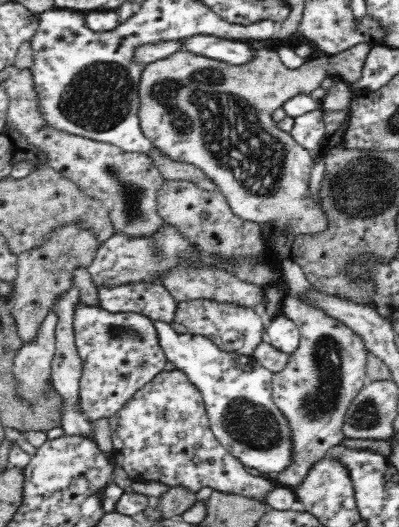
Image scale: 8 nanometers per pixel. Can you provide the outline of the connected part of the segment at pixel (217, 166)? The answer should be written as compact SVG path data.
M365 43L350 47L345 51L336 53L335 55L325 55L314 60L309 58L305 64L297 69L287 69L285 65L281 63L279 54L275 50L269 48L254 50L254 58L247 62L245 65L229 65L229 63L223 63L223 61L217 61L217 59L209 59L201 54L191 53L189 51L178 51L173 53L165 59L154 61L153 63L146 64L143 73L141 74L139 84L139 95L140 95L140 108L139 108L139 119L141 130L145 137L151 141L152 146L161 150L161 152L169 157L172 161L181 163L187 163L197 166L205 176L216 186L216 190L225 196L227 204L231 208L231 211L239 216L242 220L259 224L268 231L269 244L274 249L275 255L282 258L282 260L291 259L291 249L295 245L294 241L297 236L316 234L317 232L324 232L329 225L326 211L322 208L322 203L319 195L313 197L311 194L311 173L312 167L317 160L317 157L312 155L307 149L304 149L301 145L298 145L291 137L290 133L286 133L281 129L278 129L273 122L272 112L278 107L281 107L288 99L295 97L299 94L310 94L311 91L320 87L321 82L325 78L334 77L341 79L349 84L357 81L362 74L362 69L367 57L367 54L373 49Z

